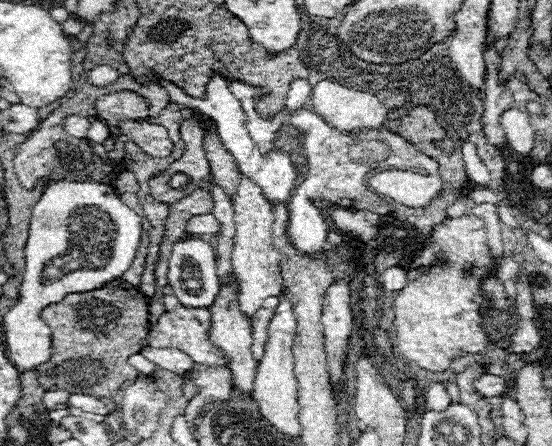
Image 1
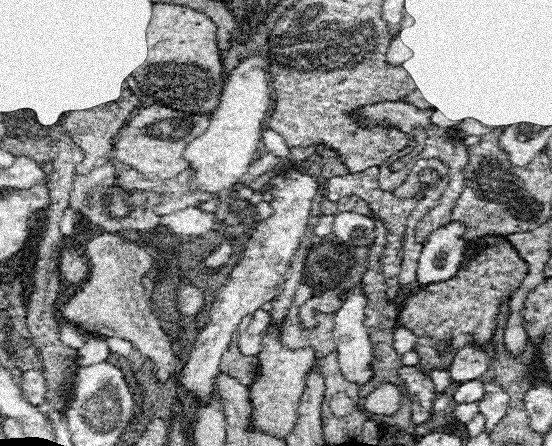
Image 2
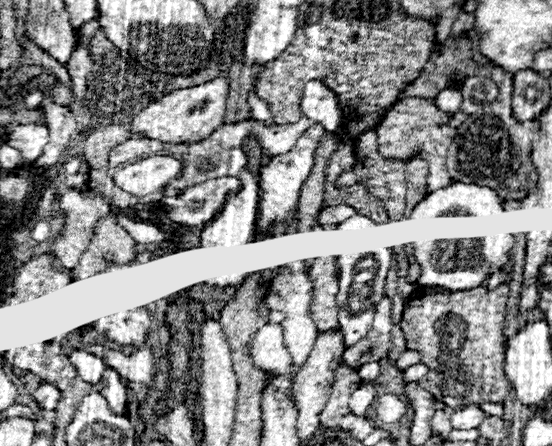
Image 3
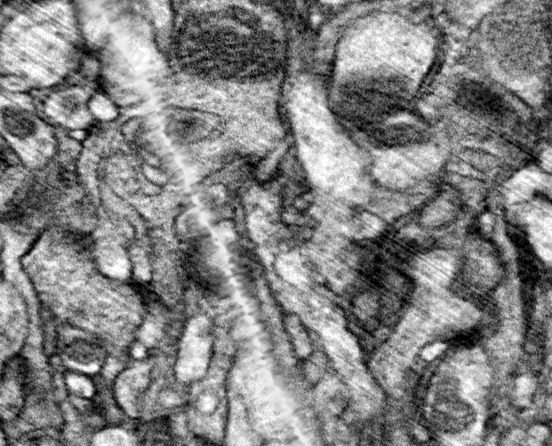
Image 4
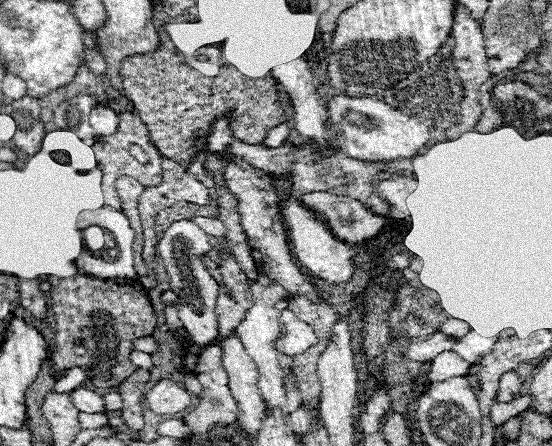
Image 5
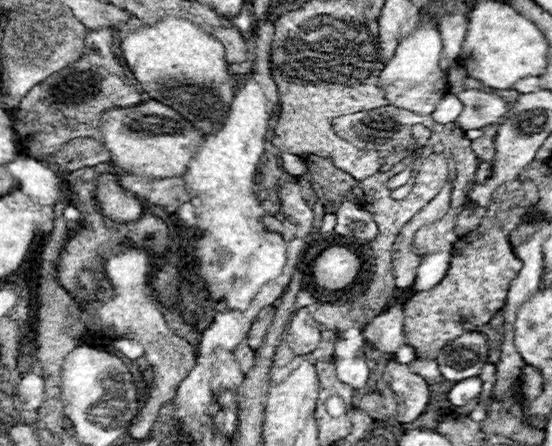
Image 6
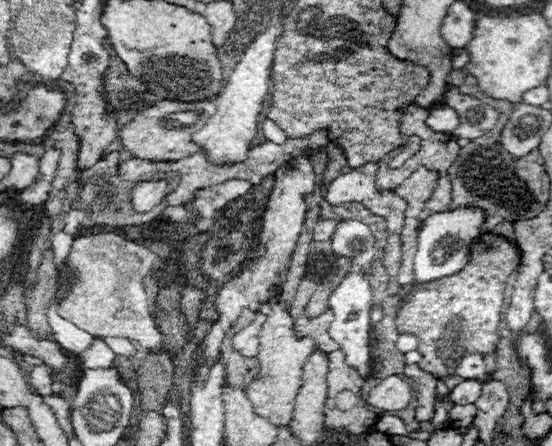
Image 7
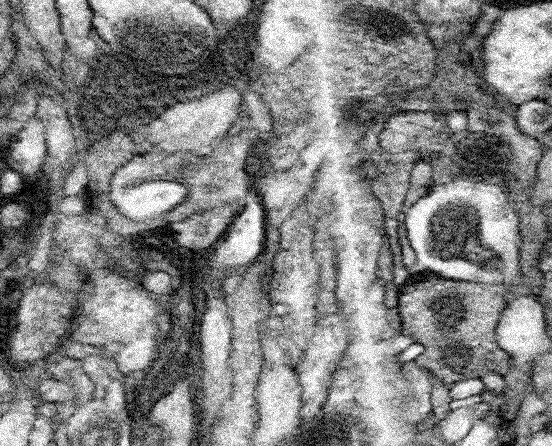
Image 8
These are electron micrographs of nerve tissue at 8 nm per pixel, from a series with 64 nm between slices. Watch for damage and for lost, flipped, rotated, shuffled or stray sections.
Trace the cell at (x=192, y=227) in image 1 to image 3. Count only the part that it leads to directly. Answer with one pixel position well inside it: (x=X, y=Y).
(x=332, y=215)

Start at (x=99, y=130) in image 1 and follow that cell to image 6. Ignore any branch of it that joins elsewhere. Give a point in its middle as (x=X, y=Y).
(x=450, y=107)

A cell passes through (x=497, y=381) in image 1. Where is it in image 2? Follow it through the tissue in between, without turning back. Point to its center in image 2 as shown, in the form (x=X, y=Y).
(x=32, y=381)

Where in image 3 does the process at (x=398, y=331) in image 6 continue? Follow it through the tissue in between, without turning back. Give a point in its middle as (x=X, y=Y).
(x=407, y=359)

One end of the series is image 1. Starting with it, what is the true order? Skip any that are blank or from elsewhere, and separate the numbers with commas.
1, 8, 3, 5, 7, 2, 4, 6

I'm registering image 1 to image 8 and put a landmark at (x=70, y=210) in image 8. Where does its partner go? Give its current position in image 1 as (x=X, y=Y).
(x=483, y=202)

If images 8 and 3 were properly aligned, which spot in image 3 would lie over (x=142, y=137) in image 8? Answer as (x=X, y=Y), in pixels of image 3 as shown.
(x=141, y=118)

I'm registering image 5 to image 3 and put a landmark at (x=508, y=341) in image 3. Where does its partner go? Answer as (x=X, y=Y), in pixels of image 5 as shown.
(x=45, y=329)

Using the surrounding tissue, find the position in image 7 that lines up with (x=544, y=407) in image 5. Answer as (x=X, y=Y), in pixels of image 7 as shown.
(x=9, y=397)

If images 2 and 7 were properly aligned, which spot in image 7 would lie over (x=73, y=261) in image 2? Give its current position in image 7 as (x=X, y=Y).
(x=67, y=268)

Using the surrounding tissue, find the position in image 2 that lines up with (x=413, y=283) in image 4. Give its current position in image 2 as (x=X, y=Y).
(x=141, y=278)

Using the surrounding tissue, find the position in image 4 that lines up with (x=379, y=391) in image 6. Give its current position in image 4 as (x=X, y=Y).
(x=161, y=387)

